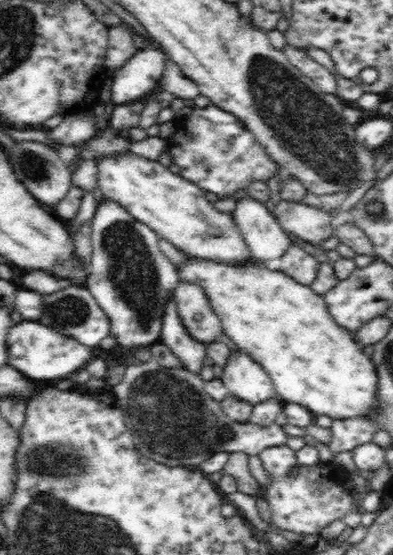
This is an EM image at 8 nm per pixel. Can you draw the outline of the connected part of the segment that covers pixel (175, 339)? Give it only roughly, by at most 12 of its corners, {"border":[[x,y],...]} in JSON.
{"border":[[174,294],[163,317],[160,342],[196,375],[206,346],[192,339],[178,315]]}

